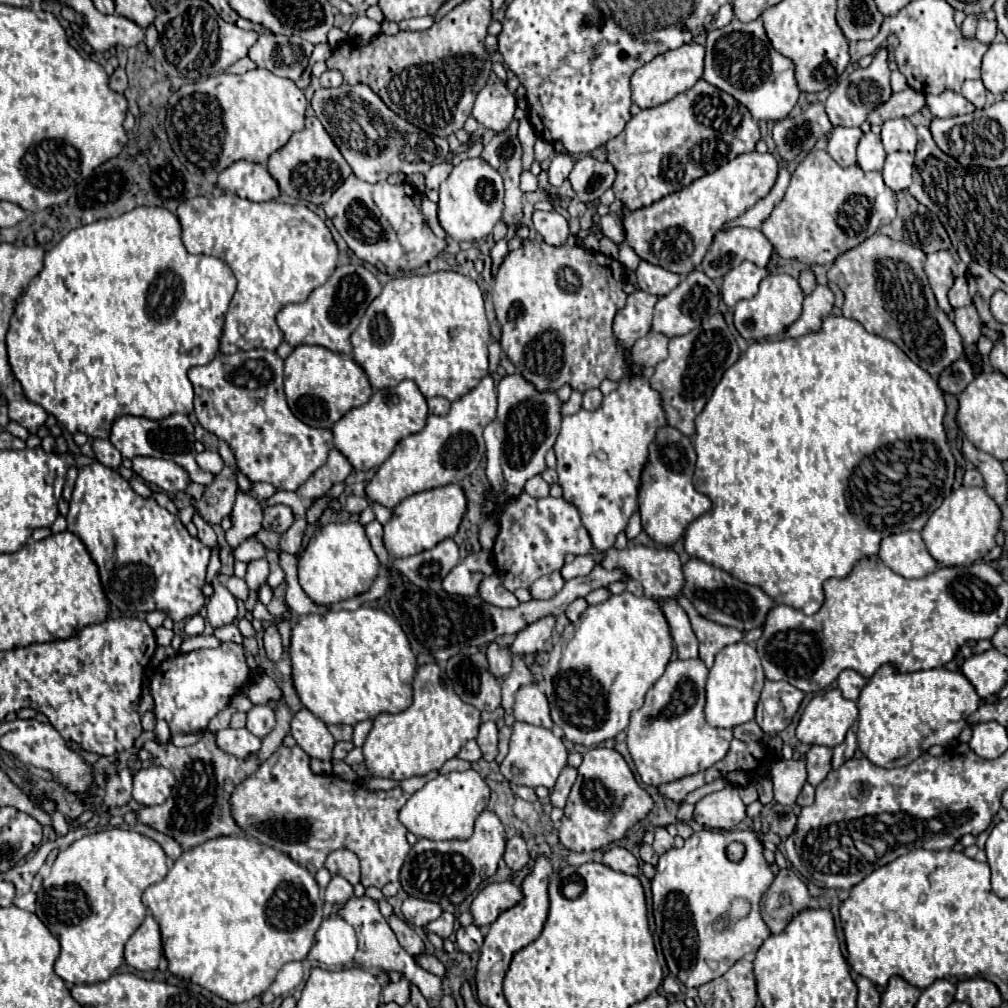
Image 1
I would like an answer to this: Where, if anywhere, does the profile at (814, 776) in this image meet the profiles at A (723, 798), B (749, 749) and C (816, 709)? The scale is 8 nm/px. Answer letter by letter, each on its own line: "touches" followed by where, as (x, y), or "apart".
A: apart
B: touches (806, 769)
C: touches (822, 745)

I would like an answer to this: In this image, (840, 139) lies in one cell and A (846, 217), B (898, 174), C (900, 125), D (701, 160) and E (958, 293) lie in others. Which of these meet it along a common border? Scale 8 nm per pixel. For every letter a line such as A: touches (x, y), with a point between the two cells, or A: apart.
A: touches (837, 162)
B: apart
C: apart
D: apart
E: apart

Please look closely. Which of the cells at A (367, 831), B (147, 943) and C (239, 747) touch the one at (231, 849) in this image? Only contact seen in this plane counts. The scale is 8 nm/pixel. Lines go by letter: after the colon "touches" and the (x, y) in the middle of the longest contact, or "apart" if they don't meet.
A: touches (279, 852)
B: touches (160, 933)
C: apart

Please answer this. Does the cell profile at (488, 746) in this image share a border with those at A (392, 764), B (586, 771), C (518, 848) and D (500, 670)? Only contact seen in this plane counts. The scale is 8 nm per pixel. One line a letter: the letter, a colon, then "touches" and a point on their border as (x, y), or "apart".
A: touches (477, 731)
B: apart
C: apart
D: apart

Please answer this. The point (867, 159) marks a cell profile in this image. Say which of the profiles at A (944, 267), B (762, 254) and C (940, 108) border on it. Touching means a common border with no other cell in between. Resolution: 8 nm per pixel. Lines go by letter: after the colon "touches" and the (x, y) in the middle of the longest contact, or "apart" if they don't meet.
A: apart
B: apart
C: apart

